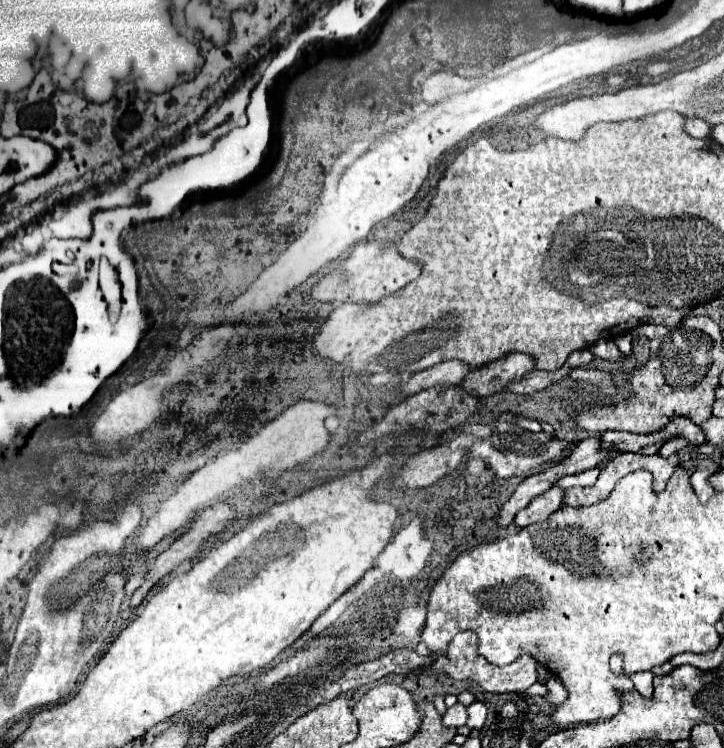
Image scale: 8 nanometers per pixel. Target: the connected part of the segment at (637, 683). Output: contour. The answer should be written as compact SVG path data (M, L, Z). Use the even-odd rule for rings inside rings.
M640 671L636 675L630 675L634 689L642 695L642 697L652 697L652 679L654 675L650 671Z

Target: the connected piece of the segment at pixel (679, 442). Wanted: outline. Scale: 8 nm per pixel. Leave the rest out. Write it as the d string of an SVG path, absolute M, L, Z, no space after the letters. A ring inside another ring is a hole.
M672 437L672 439L668 439L668 441L660 447L658 455L660 455L660 457L670 457L672 453L680 451L680 449L682 449L682 447L686 447L686 445L688 445L688 441L686 441L684 437Z

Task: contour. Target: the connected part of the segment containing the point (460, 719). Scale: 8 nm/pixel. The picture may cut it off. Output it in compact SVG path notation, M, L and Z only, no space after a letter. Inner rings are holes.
M456 703L454 707L448 707L446 713L442 715L442 723L446 727L460 727L466 723L466 707Z

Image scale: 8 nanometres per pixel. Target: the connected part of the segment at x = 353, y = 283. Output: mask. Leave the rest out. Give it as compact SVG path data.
M366 241L358 243L350 249L350 255L340 263L338 269L328 273L318 285L312 289L312 297L322 303L380 303L380 299L392 295L400 287L420 275L420 265L400 257L392 241Z

